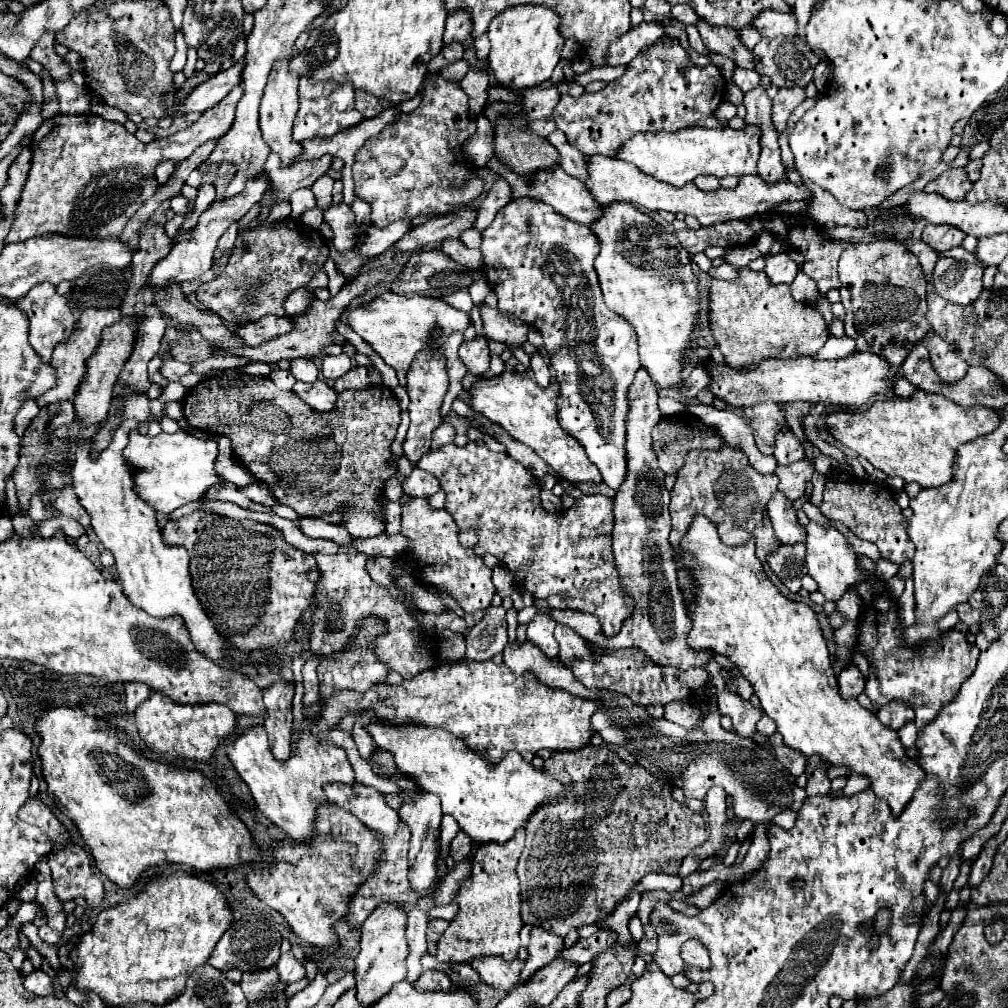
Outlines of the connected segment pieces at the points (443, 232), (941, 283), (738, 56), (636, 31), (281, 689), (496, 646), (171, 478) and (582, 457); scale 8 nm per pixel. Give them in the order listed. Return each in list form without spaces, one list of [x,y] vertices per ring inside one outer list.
[[[456,211],[456,215],[444,215],[440,219],[428,219],[422,225],[412,227],[402,239],[396,241],[398,251],[418,251],[430,243],[440,243],[450,237],[460,237],[462,231],[472,227],[472,219],[476,219],[476,211]]]
[[[940,257],[934,269],[936,293],[956,305],[974,303],[982,291],[982,269],[952,257]]]
[[[698,19],[696,23],[700,37],[710,53],[720,53],[730,57],[738,67],[754,69],[754,55],[750,49],[744,47],[742,37],[732,27],[714,27],[708,25],[704,19]]]
[[[642,21],[640,25],[632,27],[628,35],[622,35],[612,47],[608,49],[608,65],[626,65],[630,63],[644,47],[650,47],[658,39],[666,35],[666,25],[658,21]]]
[[[280,681],[270,687],[264,687],[262,693],[264,693],[266,711],[268,711],[268,715],[264,719],[264,729],[268,733],[272,755],[280,763],[286,763],[290,757],[294,685]]]
[[[488,607],[484,609],[484,617],[476,623],[466,635],[466,659],[472,661],[486,661],[492,655],[502,653],[508,643],[506,635],[506,609]]]
[[[178,431],[174,435],[160,433],[156,437],[132,433],[124,455],[128,455],[128,459],[132,459],[132,463],[136,463],[136,467],[140,467],[146,473],[140,475],[140,495],[164,515],[178,509],[180,505],[202,499],[210,485],[224,483],[224,479],[216,473],[218,443],[214,439],[200,441],[186,431]]]
[[[506,367],[500,377],[492,379],[478,377],[476,387],[472,387],[470,395],[474,411],[482,413],[492,423],[498,423],[516,441],[534,449],[538,457],[542,457],[558,475],[562,475],[570,483],[584,483],[584,481],[602,483],[602,475],[598,467],[588,459],[584,447],[572,435],[568,435],[558,423],[556,399],[560,397],[560,387],[554,379],[546,389],[542,389],[534,379],[516,375],[514,369]]]

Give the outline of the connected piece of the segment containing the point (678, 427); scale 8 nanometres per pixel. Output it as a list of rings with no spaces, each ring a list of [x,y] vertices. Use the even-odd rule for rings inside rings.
[[[684,413],[676,417],[662,417],[652,431],[654,451],[660,469],[666,475],[676,473],[685,462],[685,454],[692,449],[720,449],[722,439],[714,427],[708,425],[708,435],[702,431],[702,423]]]

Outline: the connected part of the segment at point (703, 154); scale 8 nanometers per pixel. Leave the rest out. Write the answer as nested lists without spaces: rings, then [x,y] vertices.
[[[748,125],[746,129],[704,129],[704,127],[688,127],[680,131],[642,131],[628,139],[616,153],[616,159],[636,165],[646,175],[670,183],[674,187],[682,187],[694,181],[698,175],[756,175],[756,161],[760,155],[760,129],[756,125]]]

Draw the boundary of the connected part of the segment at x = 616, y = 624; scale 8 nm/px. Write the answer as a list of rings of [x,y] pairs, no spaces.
[[[474,441],[462,449],[454,443],[442,445],[440,449],[430,449],[416,463],[424,471],[436,475],[446,491],[444,509],[454,515],[460,529],[474,527],[478,531],[478,543],[474,547],[476,555],[492,553],[502,561],[514,575],[516,585],[538,599],[546,599],[550,607],[556,609],[580,609],[594,613],[606,635],[616,635],[628,615],[628,603],[620,595],[620,583],[616,579],[616,567],[612,559],[612,527],[614,527],[614,501],[606,495],[586,495],[576,501],[574,507],[548,513],[540,505],[540,483],[538,479],[508,453],[494,453],[488,447],[480,447]]]

